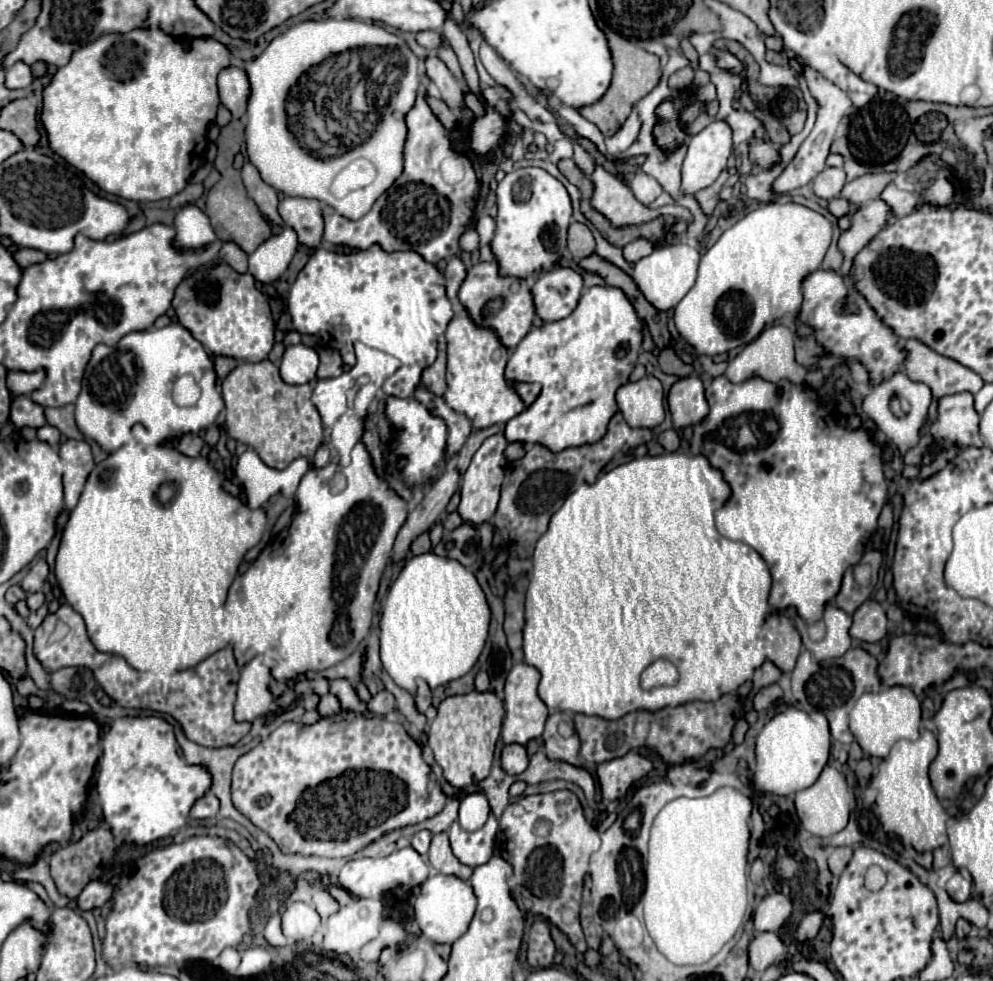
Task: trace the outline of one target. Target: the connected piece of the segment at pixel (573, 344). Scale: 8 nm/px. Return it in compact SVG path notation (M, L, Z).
M590 287L582 293L576 309L552 323L542 323L540 327L532 329L520 345L512 351L504 377L508 385L516 383L540 383L542 391L532 405L528 405L520 415L508 421L506 427L514 427L506 431L510 443L538 443L550 451L564 451L566 447L580 447L588 443L598 443L606 435L606 427L612 415L618 411L616 405L616 389L628 383L628 375L632 373L638 351L642 345L642 323L626 299L624 291L618 287Z

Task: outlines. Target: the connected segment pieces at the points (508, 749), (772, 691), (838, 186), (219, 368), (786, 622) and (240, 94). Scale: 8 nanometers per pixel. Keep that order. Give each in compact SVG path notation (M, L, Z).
M506 745L502 749L502 769L508 775L520 775L528 767L528 753L524 745Z
M774 683L774 685L764 687L764 689L760 689L756 693L756 697L754 697L754 709L756 711L764 711L764 709L768 709L778 699L782 699L782 689L780 689L778 683Z
M826 167L812 181L812 189L820 199L838 197L844 185L846 185L846 173L844 169L836 169L836 167Z
M222 355L214 357L214 367L216 367L216 373L220 379L224 379L236 365L238 365L238 361L232 357L222 357Z
M772 613L764 623L766 655L780 671L792 671L800 655L800 633L786 615Z
M238 67L222 69L218 75L218 91L224 107L246 107L248 87L246 73Z

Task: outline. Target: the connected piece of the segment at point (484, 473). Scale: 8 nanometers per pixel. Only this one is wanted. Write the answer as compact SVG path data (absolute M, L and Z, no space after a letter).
M492 435L488 437L482 447L476 451L476 455L472 457L470 467L466 469L466 473L462 475L462 489L460 489L460 505L458 505L458 513L466 523L472 525L482 525L492 521L496 509L498 509L498 499L500 499L500 485L504 479L504 465L506 465L506 451L508 441L504 439L504 435Z

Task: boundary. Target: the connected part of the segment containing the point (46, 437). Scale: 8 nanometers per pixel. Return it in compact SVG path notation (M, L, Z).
M44 425L44 427L40 427L40 429L38 429L38 439L50 443L52 447L58 447L60 441L62 441L60 431L58 431L56 427L52 427L52 425Z

